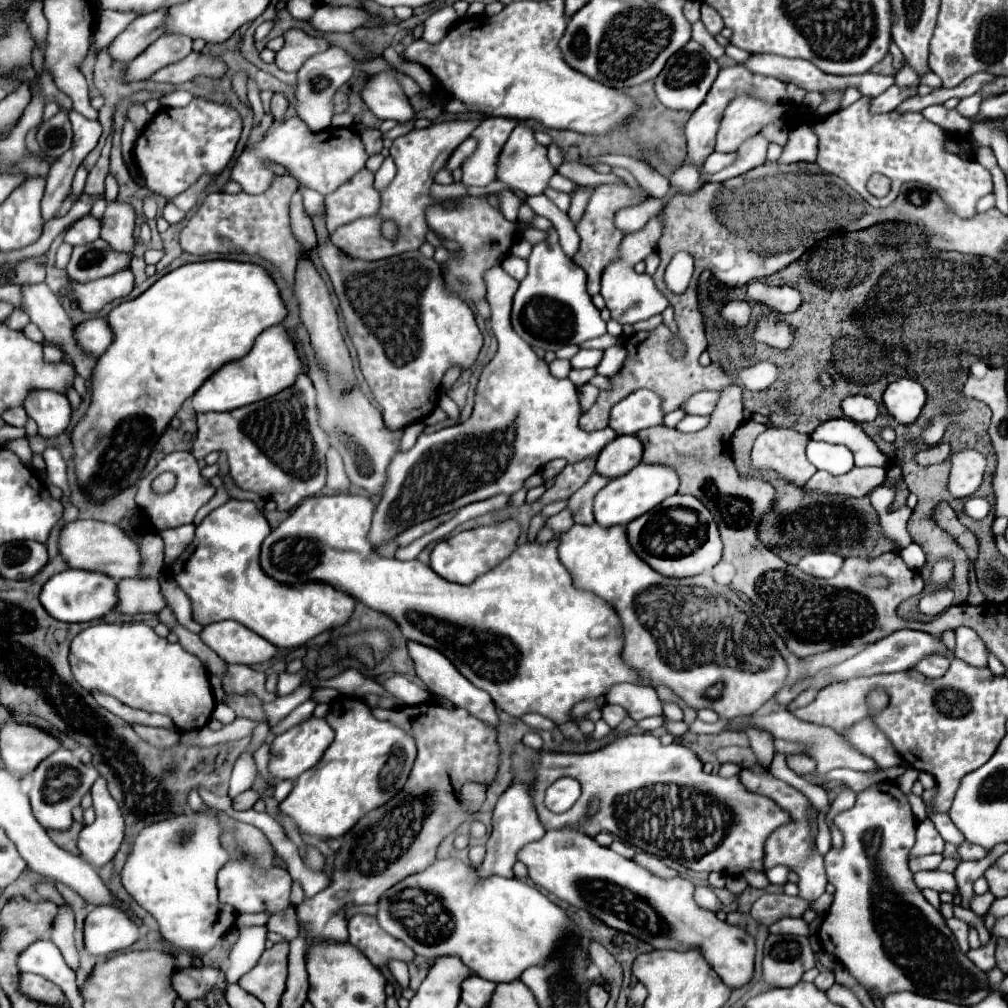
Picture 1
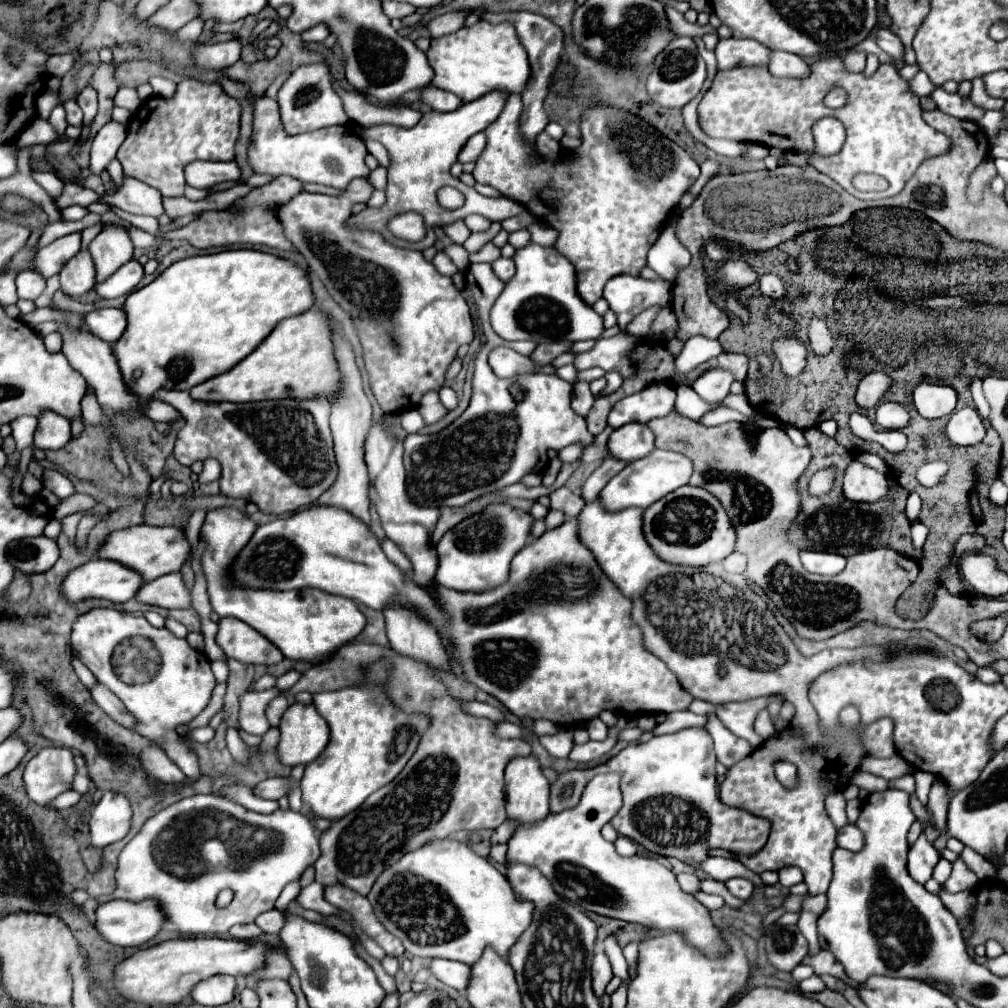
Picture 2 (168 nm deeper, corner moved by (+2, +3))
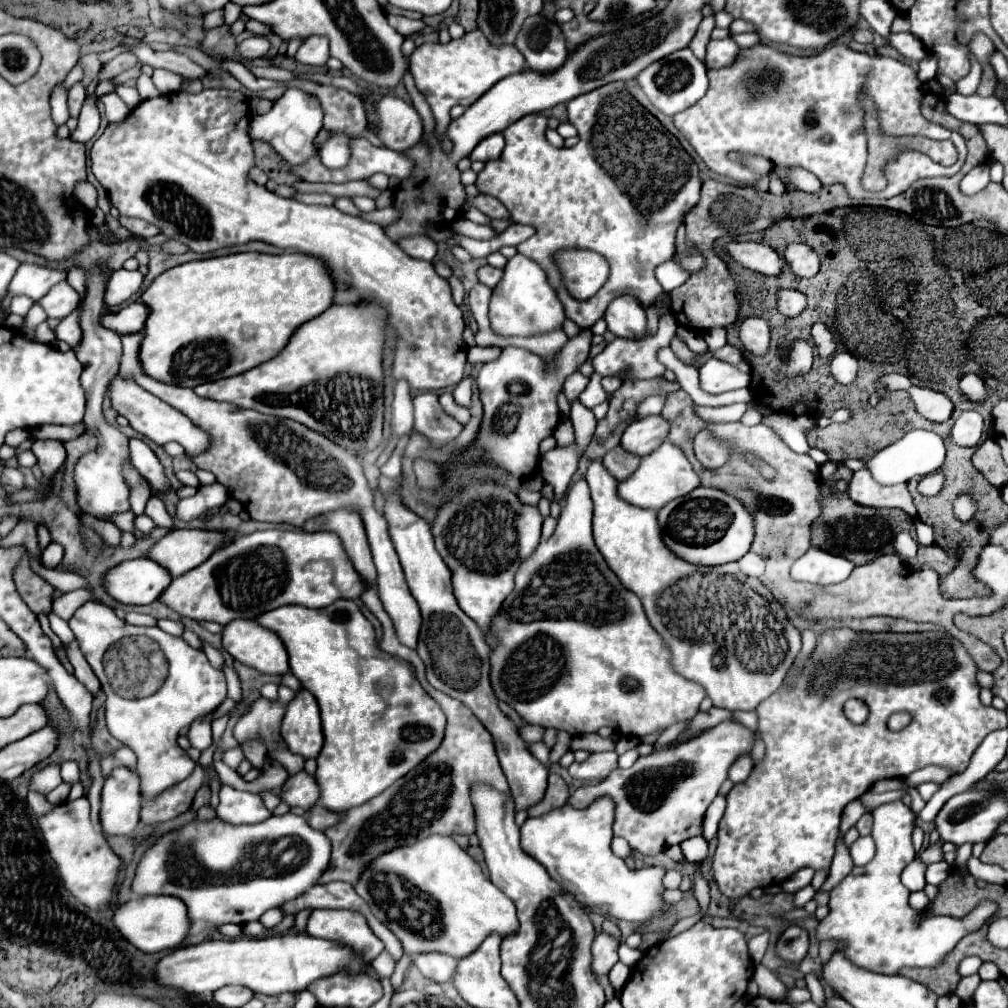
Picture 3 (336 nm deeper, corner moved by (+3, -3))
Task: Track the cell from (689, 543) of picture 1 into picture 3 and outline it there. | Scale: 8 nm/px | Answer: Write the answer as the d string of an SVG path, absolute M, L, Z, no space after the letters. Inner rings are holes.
M699 486L691 494L675 498L659 510L659 526L667 548L691 564L717 566L743 558L753 544L753 516L733 498L717 488Z

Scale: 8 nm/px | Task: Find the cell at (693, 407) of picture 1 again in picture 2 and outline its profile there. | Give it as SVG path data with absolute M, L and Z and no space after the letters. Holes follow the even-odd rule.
M720 368L708 370L706 374L702 374L696 382L694 382L694 390L698 392L698 396L708 402L708 404L718 404L722 402L728 394L730 394L730 384L734 382L732 374Z

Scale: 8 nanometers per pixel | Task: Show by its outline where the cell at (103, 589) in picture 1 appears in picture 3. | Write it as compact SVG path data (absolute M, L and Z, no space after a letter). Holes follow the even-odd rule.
M149 558L127 560L105 574L107 592L121 604L151 604L171 584L171 574Z

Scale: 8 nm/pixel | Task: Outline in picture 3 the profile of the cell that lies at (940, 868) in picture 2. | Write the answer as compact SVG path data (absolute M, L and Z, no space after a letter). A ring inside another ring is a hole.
M935 862L935 864L931 864L931 866L927 868L925 880L927 880L927 884L939 886L939 884L949 876L949 872L951 872L951 866L949 866L947 862Z

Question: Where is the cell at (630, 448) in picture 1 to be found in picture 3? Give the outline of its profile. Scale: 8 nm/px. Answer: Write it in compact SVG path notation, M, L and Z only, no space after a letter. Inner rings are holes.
M649 416L649 418L637 418L631 422L621 438L621 446L637 456L645 456L653 452L657 446L663 444L663 440L669 434L669 420L663 416Z

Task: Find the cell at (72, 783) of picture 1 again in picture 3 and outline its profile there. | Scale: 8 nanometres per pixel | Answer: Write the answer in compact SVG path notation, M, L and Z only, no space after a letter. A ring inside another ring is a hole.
M47 764L43 768L37 768L37 772L33 774L31 790L37 790L41 794L47 794L53 788L57 788L61 782L63 782L63 778L59 774L59 764Z

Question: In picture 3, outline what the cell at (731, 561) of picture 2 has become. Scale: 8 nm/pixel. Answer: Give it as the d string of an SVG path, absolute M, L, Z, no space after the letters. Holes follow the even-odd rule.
M747 552L741 560L739 560L741 570L745 570L745 574L749 576L763 576L765 572L765 558L761 554L755 552Z

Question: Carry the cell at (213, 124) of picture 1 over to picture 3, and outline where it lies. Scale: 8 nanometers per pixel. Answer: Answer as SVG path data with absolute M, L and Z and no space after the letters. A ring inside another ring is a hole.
M219 88L199 94L173 92L143 100L125 120L109 124L103 136L93 144L91 170L109 192L109 200L121 216L155 224L165 238L179 240L193 252L205 254L225 246L259 240L283 250L289 248L323 258L337 284L335 304L381 302L387 308L389 324L399 332L399 348L393 364L395 380L405 378L415 390L441 390L459 384L467 362L467 344L461 336L465 320L461 308L451 298L449 284L433 270L433 264L409 258L379 224L343 214L335 206L309 206L297 200L285 200L271 194L265 186L257 186L249 178L249 170L255 166L255 154L247 128L249 106L241 92Z

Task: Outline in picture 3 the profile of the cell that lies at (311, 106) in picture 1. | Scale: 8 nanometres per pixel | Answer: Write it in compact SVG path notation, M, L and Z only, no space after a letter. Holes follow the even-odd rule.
M289 88L273 104L273 108L267 114L259 114L259 116L251 118L249 138L270 143L288 163L301 165L305 164L309 158L313 158L313 154L315 154L313 140L321 128L323 128L323 108L321 108L319 100L315 96L305 94L303 90Z

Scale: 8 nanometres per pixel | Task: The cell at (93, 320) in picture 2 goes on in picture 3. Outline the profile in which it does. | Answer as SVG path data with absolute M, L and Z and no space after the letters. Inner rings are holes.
M135 302L119 312L105 314L101 318L101 324L117 334L133 334L143 330L147 316L149 316L149 308L143 302Z

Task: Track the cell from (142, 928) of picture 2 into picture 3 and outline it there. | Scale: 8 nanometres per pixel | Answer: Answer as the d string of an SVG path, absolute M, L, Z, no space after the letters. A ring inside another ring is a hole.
M141 896L125 902L113 914L113 922L117 930L139 950L143 952L161 952L175 950L189 934L191 922L187 916L187 906L181 898L175 896Z

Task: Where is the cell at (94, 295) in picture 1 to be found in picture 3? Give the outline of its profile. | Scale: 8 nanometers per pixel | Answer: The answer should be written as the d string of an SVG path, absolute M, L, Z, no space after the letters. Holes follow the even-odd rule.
M117 270L111 274L109 282L107 282L107 290L105 290L105 302L109 306L117 306L125 300L129 300L143 284L143 274L139 270Z

